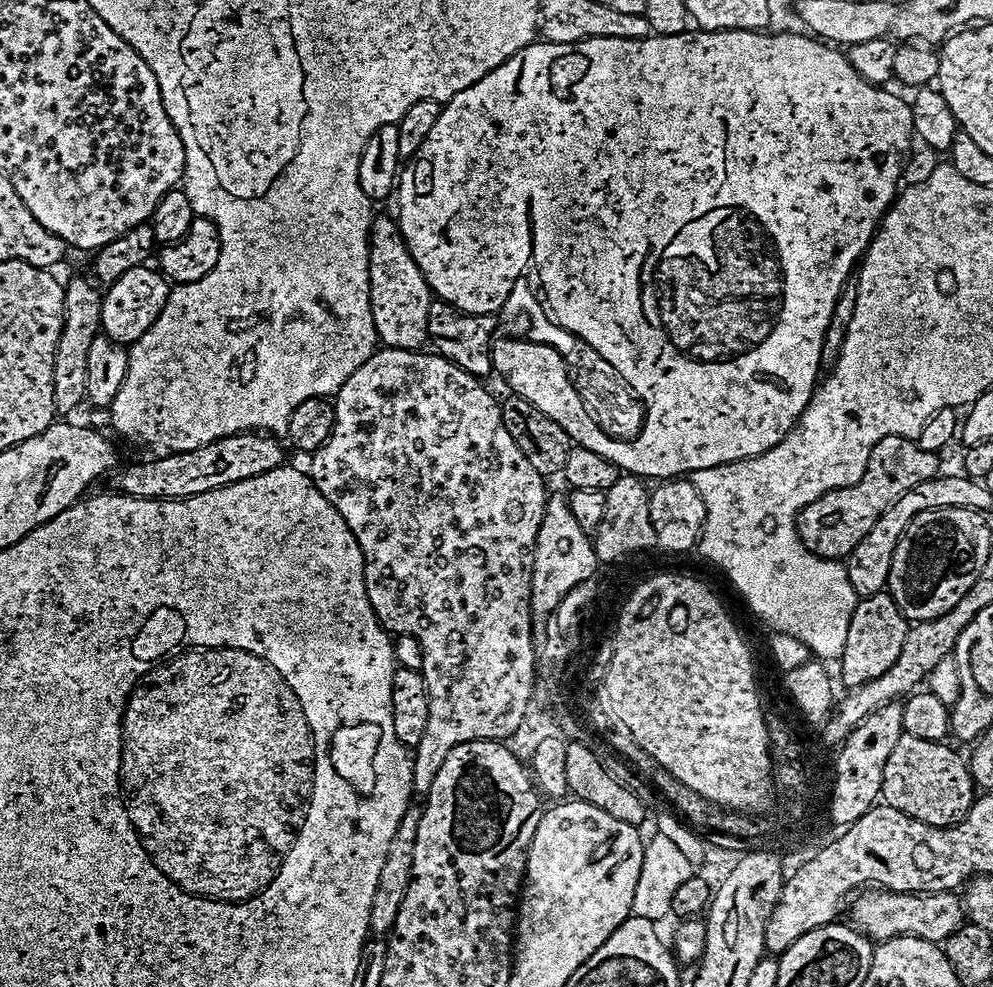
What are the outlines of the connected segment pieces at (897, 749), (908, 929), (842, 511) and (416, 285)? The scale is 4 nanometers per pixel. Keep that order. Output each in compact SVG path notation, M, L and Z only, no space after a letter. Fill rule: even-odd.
M903 734L898 738L898 744L894 746L894 750L891 751L889 758L886 759L885 769L882 770L882 784L880 790L880 796L882 797L883 803L889 804L896 810L900 810L910 818L917 819L918 822L928 823L934 827L946 827L956 823L957 820L961 820L965 817L968 809L971 807L974 801L974 785L972 782L972 776L968 773L968 765L952 748L947 748L947 743L938 740L927 740L926 738L914 738L907 734Z
M876 886L861 891L851 901L850 910L851 906L852 927L873 942L892 940L896 936L917 936L923 940L944 942L953 932L959 931L966 916L961 897L952 892L890 892L883 886Z
M887 436L882 438L872 447L870 458L866 462L866 470L858 482L854 482L845 488L835 488L826 494L822 494L814 502L810 502L796 516L796 532L800 535L800 541L816 556L824 560L843 561L843 556L851 554L855 548L863 545L865 538L873 535L876 523L880 515L887 513L892 505L902 496L908 495L913 488L917 488L929 480L935 480L940 468L941 457L934 452L927 452L916 445L915 439L906 436Z
M373 215L372 226L368 229L368 281L370 306L379 343L390 348L423 349L429 339L428 315L434 297L426 278L420 273L420 267L408 253L408 248L404 245L400 234L400 225L393 217L391 220L388 216Z

